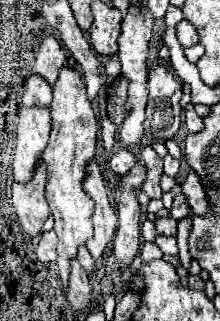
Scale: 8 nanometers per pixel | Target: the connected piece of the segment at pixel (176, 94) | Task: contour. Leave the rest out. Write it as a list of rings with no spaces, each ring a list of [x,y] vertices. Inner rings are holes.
[[[154,66],[148,72],[148,104],[144,120],[146,140],[170,140],[180,126],[182,82],[170,66]]]

